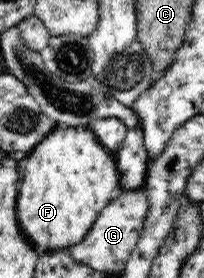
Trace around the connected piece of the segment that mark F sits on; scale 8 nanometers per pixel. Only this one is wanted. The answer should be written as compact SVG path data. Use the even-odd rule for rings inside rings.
M57 126L46 138L44 138L38 145L35 145L34 150L32 150L26 159L22 161L22 169L26 169L22 173L22 179L20 181L18 189L18 201L16 203L16 218L18 219L19 225L21 226L22 232L27 235L30 242L34 244L36 250L66 250L67 247L84 240L84 237L88 235L92 225L96 222L98 214L112 201L116 196L120 194L120 174L118 173L117 162L115 155L109 153L102 144L98 144L98 138L94 134L94 131L90 127L63 127Z

